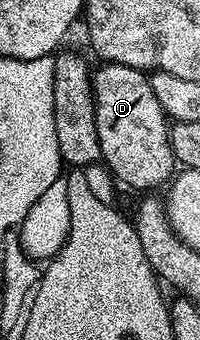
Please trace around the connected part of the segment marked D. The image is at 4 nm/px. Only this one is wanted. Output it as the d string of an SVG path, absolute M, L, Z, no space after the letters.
M115 62L99 67L99 70L97 67L93 71L92 77L102 162L123 187L146 190L142 192L157 191L154 189L161 182L166 184L171 181L176 170L174 147L170 144L171 123L166 110L160 100L156 100L156 92L152 92L150 79L143 71Z

